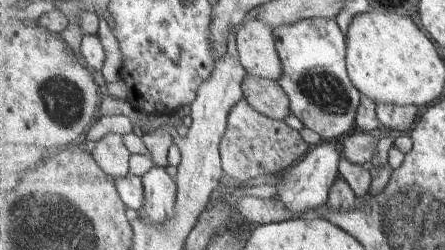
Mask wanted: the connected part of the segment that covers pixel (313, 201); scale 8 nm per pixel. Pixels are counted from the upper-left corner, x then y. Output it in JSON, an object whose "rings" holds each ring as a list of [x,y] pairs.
{"rings":[[[323,142],[318,147],[314,146],[312,151],[297,162],[283,177],[281,184],[276,185],[277,195],[273,200],[278,199],[287,206],[289,210],[293,210],[296,217],[307,214],[307,212],[314,212],[318,208],[325,206],[329,200],[329,193],[332,186],[335,184],[339,175],[339,161],[342,153],[338,153],[338,149]]]}

